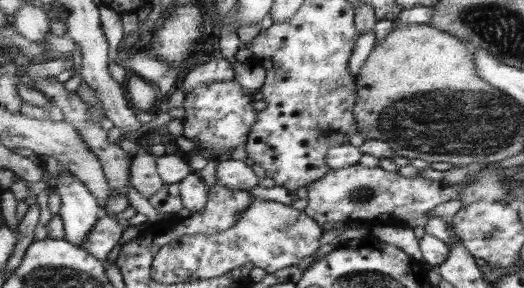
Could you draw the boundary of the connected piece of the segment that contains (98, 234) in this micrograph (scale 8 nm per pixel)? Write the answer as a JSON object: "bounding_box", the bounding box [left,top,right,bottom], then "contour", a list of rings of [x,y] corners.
{"bounding_box":[80,215,126,263],"contour":[[[104,215],[95,221],[94,227],[90,228],[85,239],[86,243],[80,247],[105,263],[108,254],[118,243],[121,243],[122,233],[125,229],[126,224],[120,222],[116,217]]]}

